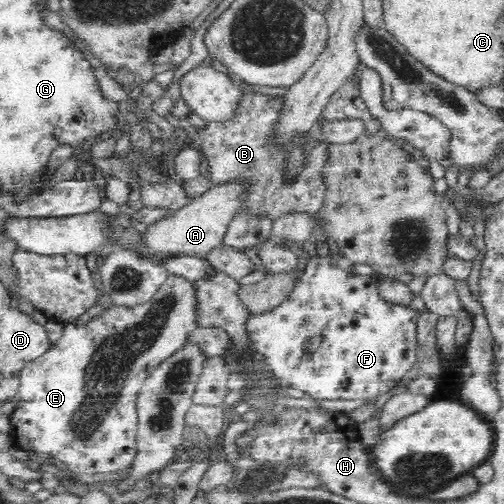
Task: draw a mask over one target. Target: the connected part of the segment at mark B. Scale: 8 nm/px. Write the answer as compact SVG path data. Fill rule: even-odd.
M246 93L243 95L240 113L231 121L206 123L203 128L196 129L185 120L178 120L174 114L166 114L165 118L174 127L182 128L195 148L200 150L208 160L208 172L212 177L212 186L218 186L226 181L248 181L250 196L238 210L250 210L258 215L270 215L276 220L281 214L290 211L308 211L312 217L322 206L325 186L321 177L321 168L325 161L327 144L309 142L307 134L294 138L284 150L275 150L268 145L267 140L271 133L273 122L276 120L282 107L281 97L261 93ZM298 143L308 145L308 166L296 174L294 184L283 184L281 170L287 152Z

